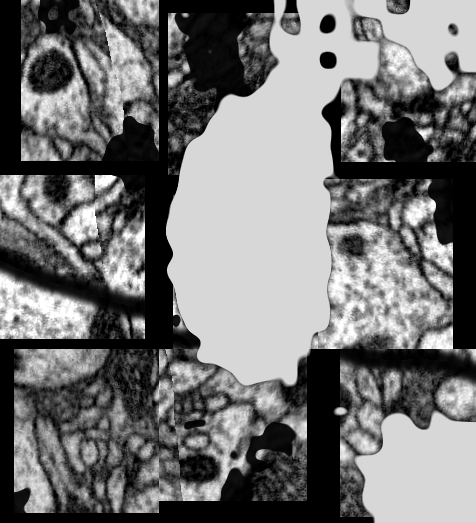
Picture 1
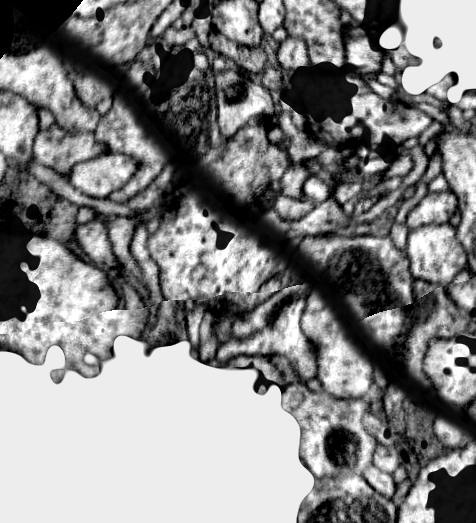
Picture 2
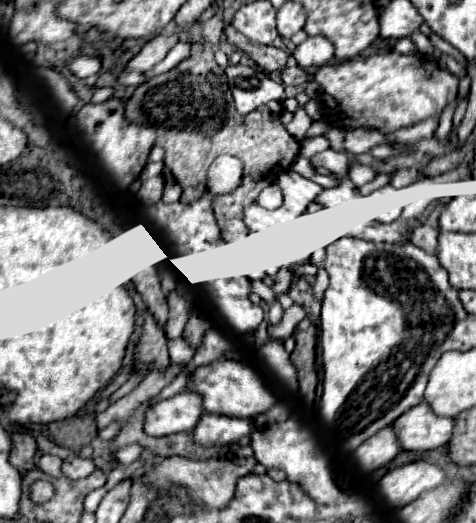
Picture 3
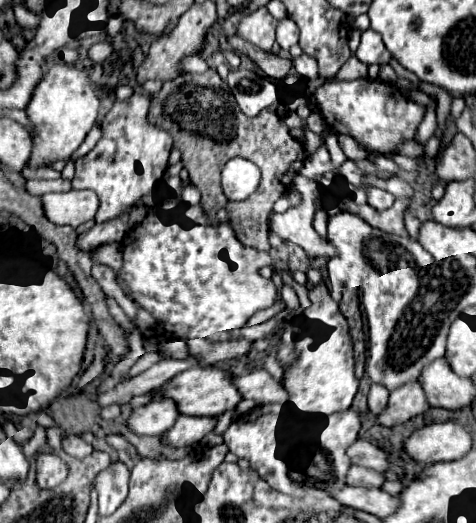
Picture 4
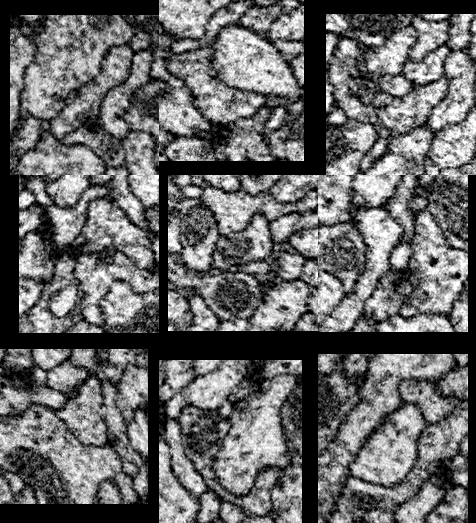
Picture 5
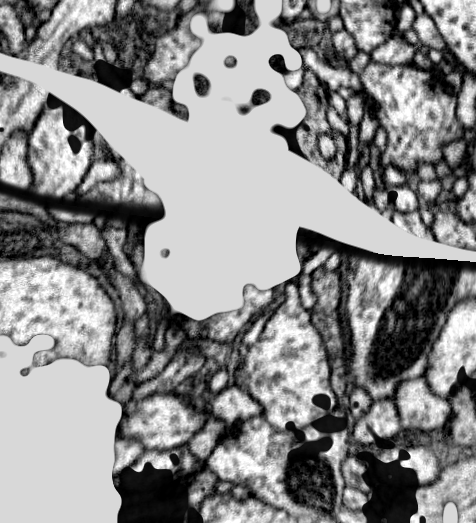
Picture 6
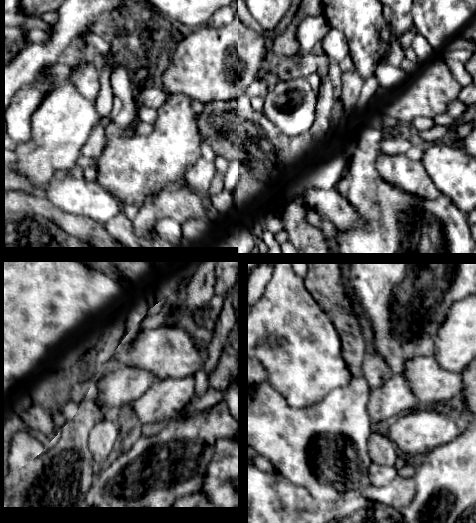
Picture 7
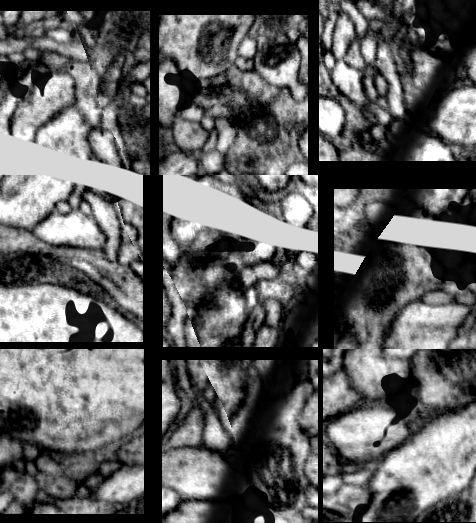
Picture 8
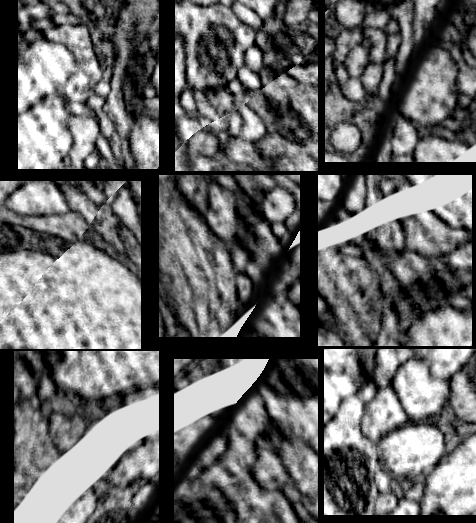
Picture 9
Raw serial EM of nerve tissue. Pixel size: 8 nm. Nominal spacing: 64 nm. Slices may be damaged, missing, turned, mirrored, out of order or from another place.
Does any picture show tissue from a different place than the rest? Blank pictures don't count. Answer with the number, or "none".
5

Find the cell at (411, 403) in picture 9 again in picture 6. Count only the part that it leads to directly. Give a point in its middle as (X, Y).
(418, 410)

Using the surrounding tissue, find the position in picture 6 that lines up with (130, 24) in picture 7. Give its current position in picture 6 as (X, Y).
(117, 18)

